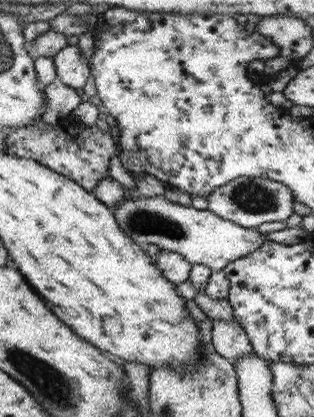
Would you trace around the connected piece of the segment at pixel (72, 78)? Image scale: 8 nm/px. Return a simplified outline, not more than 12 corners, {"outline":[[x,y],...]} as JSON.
{"outline":[[78,46],[53,55],[56,77],[82,88],[90,68]]}

